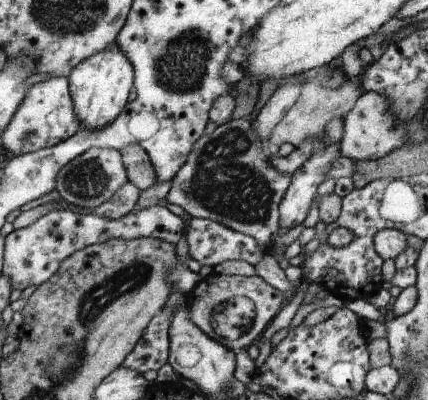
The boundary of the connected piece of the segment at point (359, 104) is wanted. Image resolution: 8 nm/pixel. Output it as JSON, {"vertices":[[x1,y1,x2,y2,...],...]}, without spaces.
{"vertices":[[372,91,362,93,352,109,342,116,342,137,338,142,340,155,352,161,376,160,406,145,405,139,408,136,401,131,401,127,394,126,394,118,396,116,393,115,390,101,386,100,385,96]]}

